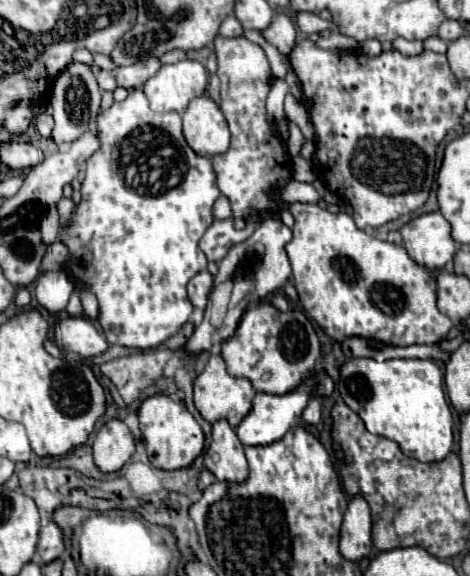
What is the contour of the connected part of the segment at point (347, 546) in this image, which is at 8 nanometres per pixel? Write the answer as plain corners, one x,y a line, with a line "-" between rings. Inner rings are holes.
354,496
348,502
344,520
340,526
340,552
348,560
362,560
372,550
372,520
370,508
360,498

